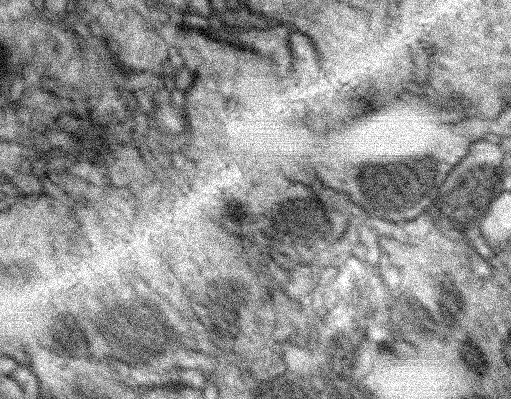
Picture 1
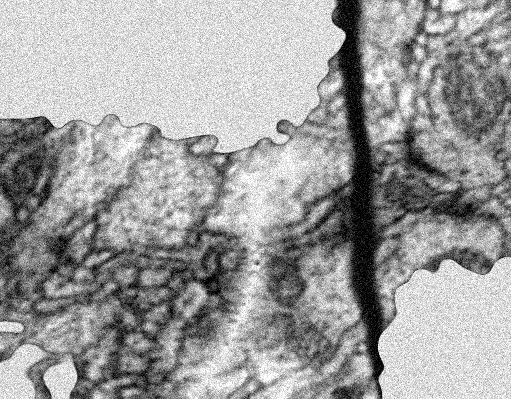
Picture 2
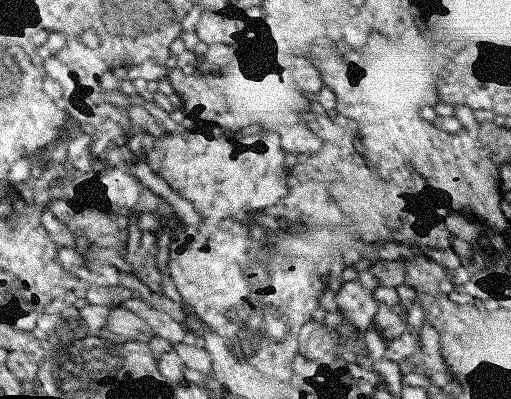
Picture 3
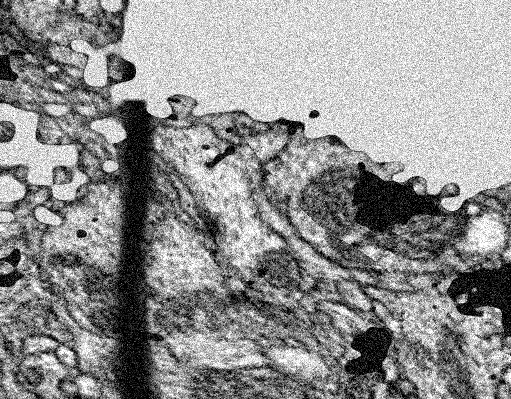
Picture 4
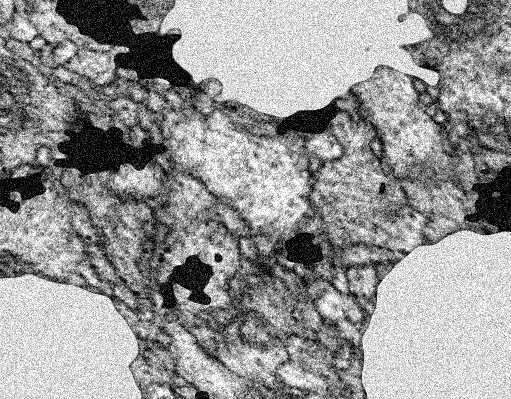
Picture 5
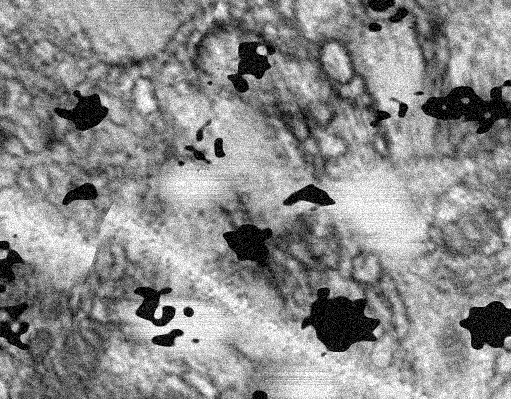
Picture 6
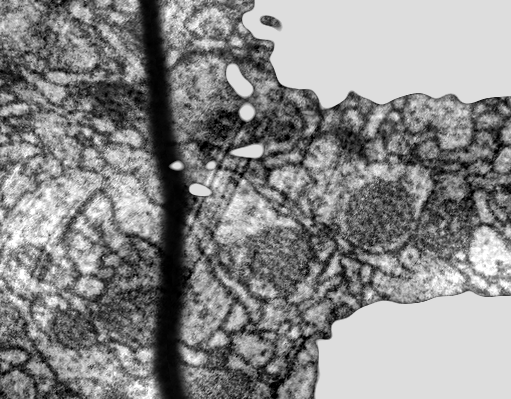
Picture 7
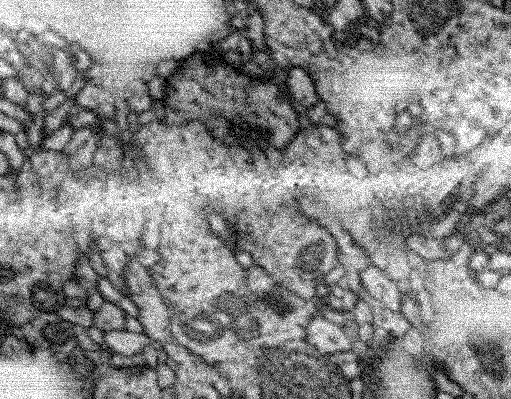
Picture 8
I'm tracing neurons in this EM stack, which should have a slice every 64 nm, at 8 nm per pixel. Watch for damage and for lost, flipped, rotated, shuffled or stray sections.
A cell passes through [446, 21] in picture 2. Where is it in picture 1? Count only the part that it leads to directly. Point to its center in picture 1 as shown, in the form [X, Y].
[58, 0]

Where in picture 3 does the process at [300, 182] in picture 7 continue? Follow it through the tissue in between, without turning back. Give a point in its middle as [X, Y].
[296, 139]

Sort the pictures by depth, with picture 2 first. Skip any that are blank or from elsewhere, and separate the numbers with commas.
2, 3, 5, 6, 8, 4, 1, 7

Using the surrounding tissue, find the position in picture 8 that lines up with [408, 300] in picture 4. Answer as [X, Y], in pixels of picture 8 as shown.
[441, 269]

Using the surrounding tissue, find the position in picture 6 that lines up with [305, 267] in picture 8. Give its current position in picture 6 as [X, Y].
[293, 235]

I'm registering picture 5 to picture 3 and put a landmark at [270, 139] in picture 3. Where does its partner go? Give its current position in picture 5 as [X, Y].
[297, 140]

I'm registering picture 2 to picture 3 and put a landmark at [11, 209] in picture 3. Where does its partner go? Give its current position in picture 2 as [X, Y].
[449, 209]

